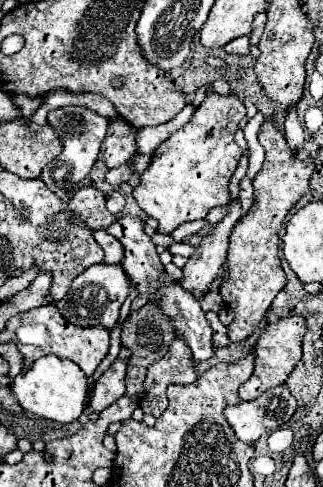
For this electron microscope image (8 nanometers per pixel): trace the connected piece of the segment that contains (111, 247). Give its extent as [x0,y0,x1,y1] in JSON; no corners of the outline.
[93,228,125,264]

